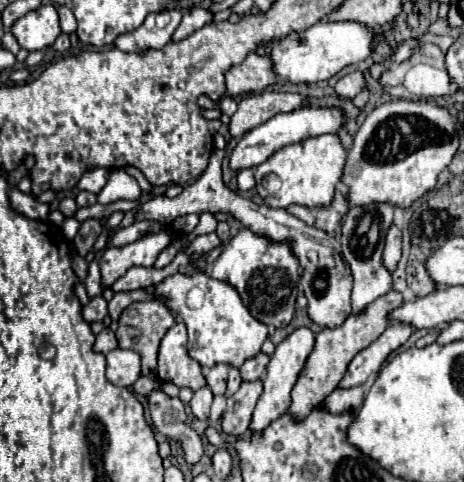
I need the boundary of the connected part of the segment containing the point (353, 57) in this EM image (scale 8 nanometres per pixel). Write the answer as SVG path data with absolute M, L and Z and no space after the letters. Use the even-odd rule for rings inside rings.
M320 20L318 24L302 32L292 32L280 42L274 42L270 58L274 62L274 70L278 78L284 78L292 84L312 84L332 78L348 64L366 60L372 54L374 38L376 38L374 30L360 22Z

